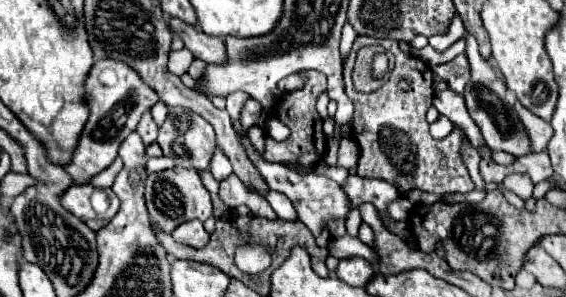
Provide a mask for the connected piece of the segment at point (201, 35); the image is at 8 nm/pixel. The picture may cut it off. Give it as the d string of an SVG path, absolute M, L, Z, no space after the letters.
M171 18L169 26L183 38L185 48L191 50L195 58L203 60L205 64L225 64L227 62L227 48L221 38L205 36L205 32L201 32L199 28L189 26L177 18Z

